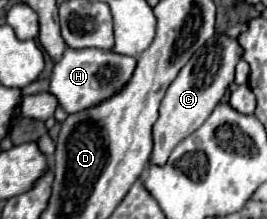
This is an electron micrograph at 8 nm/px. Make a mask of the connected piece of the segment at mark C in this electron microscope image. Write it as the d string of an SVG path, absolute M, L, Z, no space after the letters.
M214 34L192 58L190 62L180 70L176 80L170 84L164 102L160 104L160 118L156 120L152 128L152 140L154 150L150 156L150 164L164 166L168 162L168 156L172 150L188 136L192 134L214 110L214 106L224 96L226 88L234 80L234 68L240 60L240 46L234 38L226 38L224 34Z

